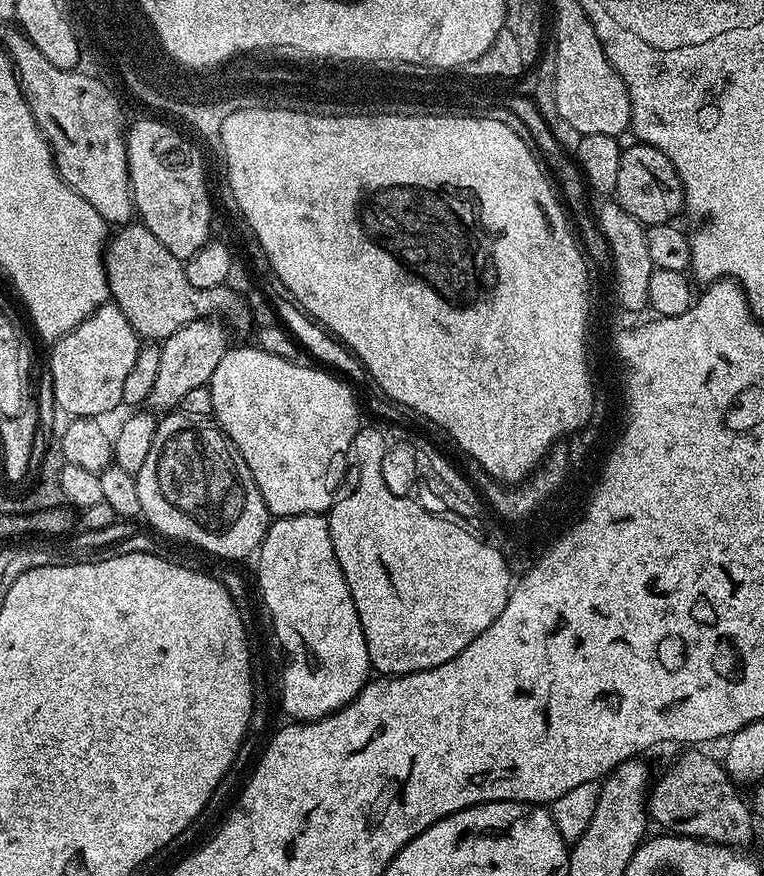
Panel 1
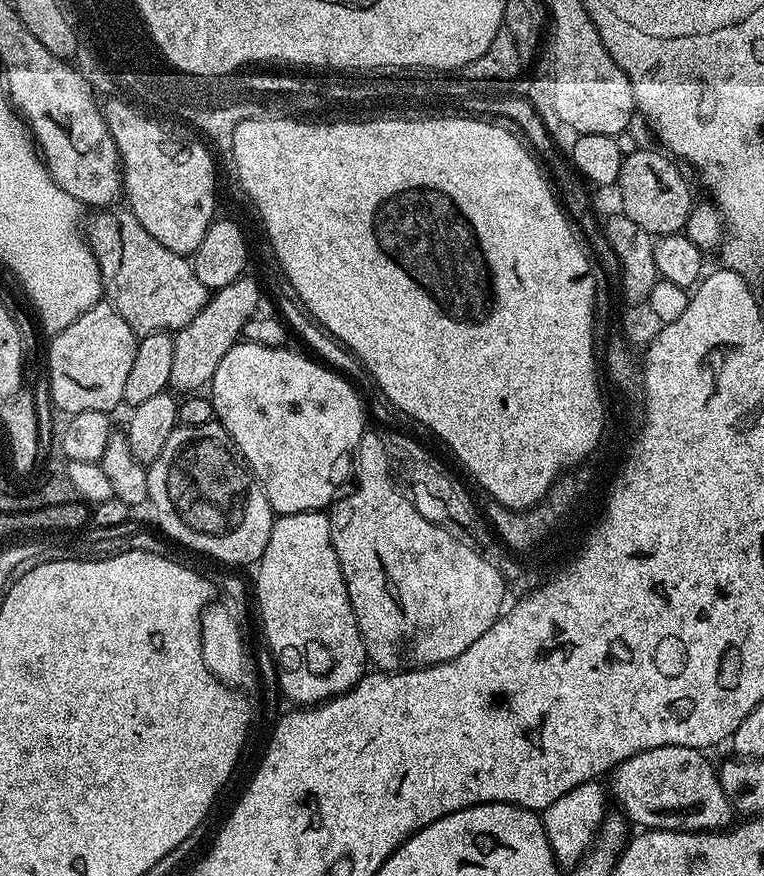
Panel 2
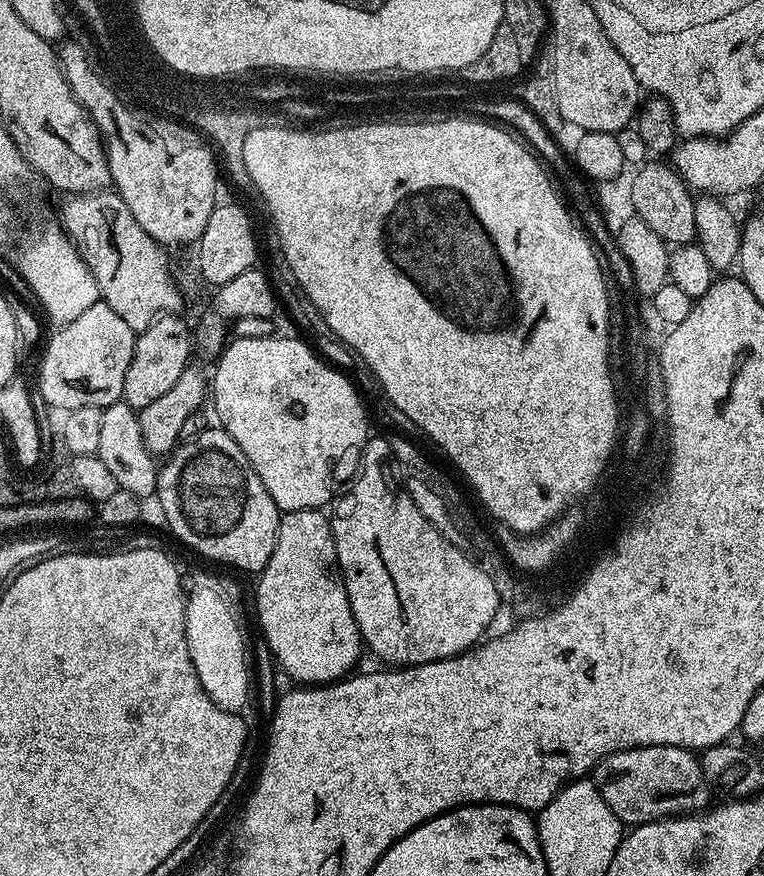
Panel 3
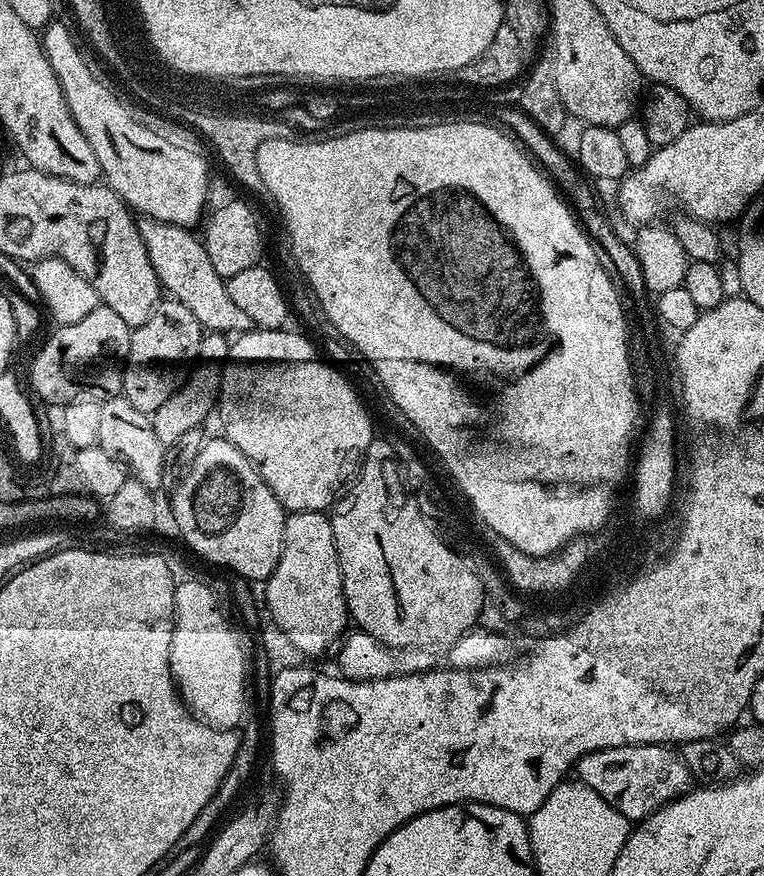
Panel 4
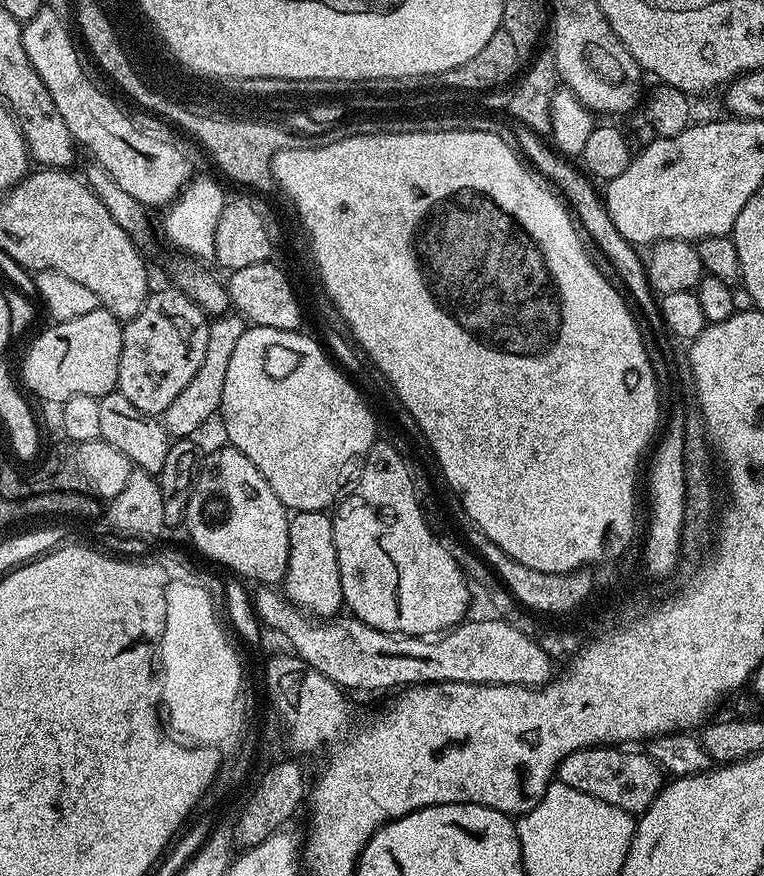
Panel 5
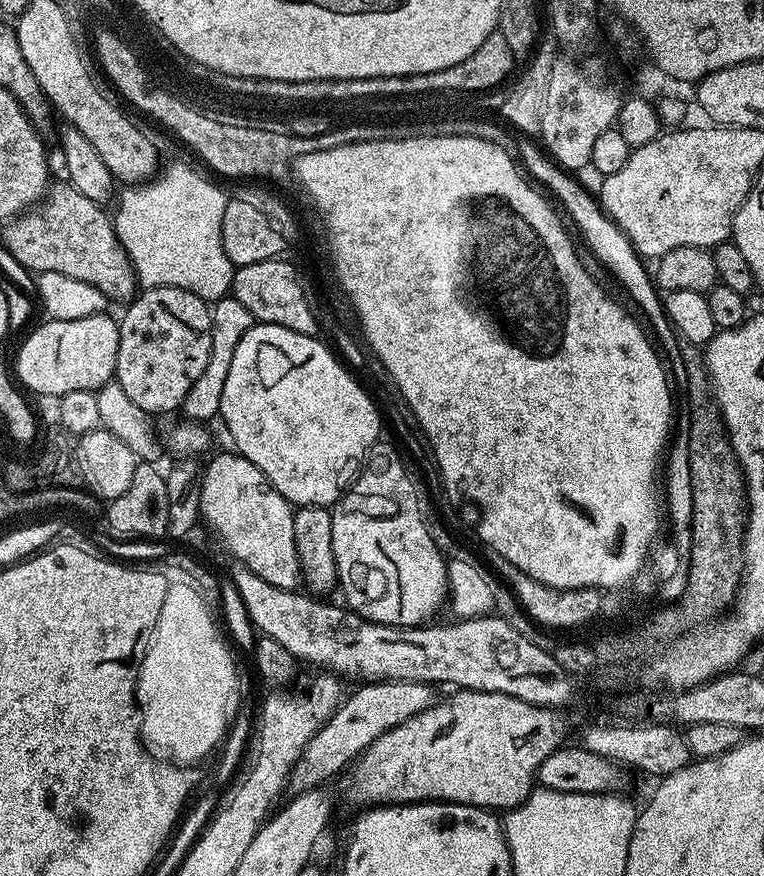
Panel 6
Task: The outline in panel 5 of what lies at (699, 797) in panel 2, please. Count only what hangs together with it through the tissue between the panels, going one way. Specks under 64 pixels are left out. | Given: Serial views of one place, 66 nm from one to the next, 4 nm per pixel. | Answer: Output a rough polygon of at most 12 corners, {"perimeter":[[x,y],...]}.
{"perimeter":[[578,750],[559,783],[643,814],[662,770],[643,751]]}

